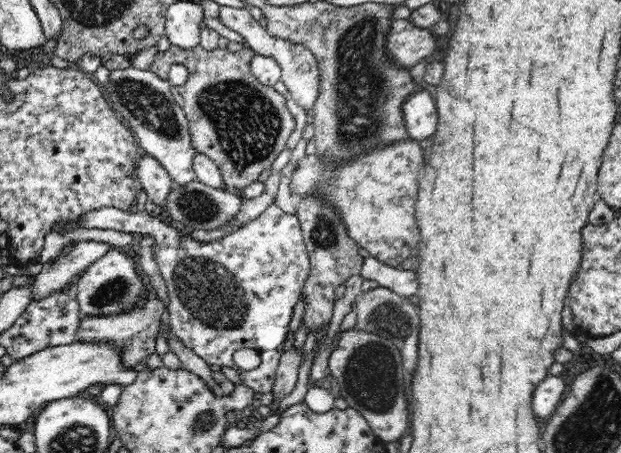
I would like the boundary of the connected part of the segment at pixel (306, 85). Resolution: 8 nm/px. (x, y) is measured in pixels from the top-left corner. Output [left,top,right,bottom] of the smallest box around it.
[219,6,320,111]

